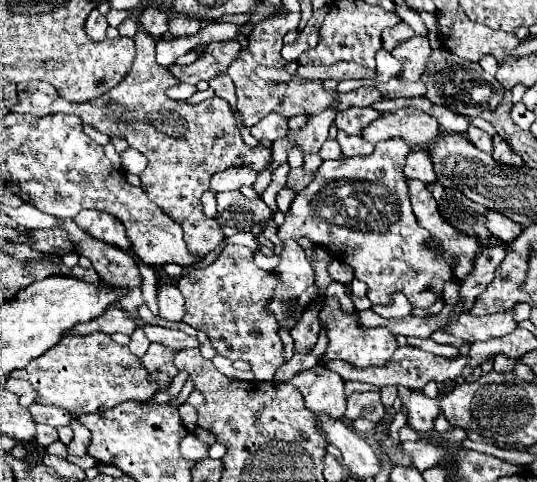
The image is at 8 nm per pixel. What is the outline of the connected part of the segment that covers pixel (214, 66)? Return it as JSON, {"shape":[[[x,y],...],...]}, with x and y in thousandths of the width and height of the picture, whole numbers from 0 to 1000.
{"shape":[[[441,85],[423,89],[389,89],[374,118],[356,135],[315,135],[315,143],[341,168],[341,172],[371,172],[371,168],[393,168],[397,160],[419,156],[423,139],[441,122]]]}

